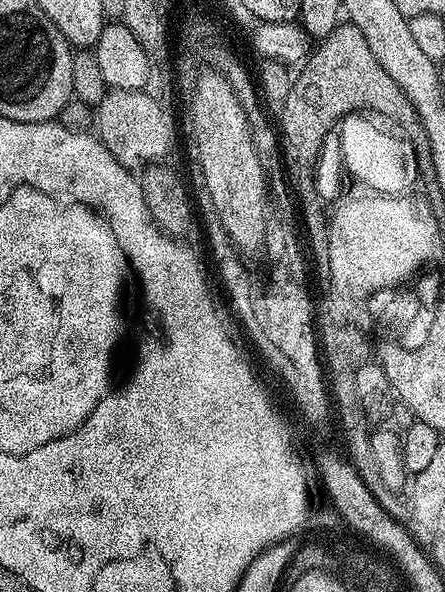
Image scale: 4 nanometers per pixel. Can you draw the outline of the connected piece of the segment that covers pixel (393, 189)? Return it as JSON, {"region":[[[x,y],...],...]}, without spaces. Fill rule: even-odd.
{"region":[[[352,114],[344,116],[338,125],[342,167],[348,173],[351,171],[352,178],[360,180],[364,189],[372,188],[372,193],[384,197],[410,193],[420,183],[415,147],[402,135],[394,136],[389,129],[374,124],[370,119],[374,120],[367,114]]]}

